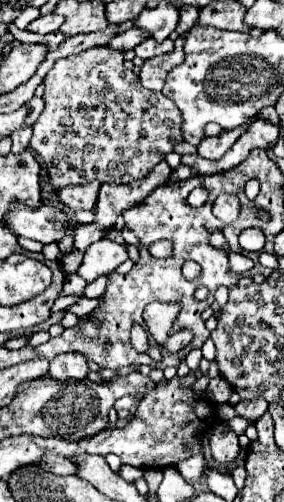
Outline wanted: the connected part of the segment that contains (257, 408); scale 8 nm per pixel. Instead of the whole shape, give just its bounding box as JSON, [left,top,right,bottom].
[234,395,268,421]

